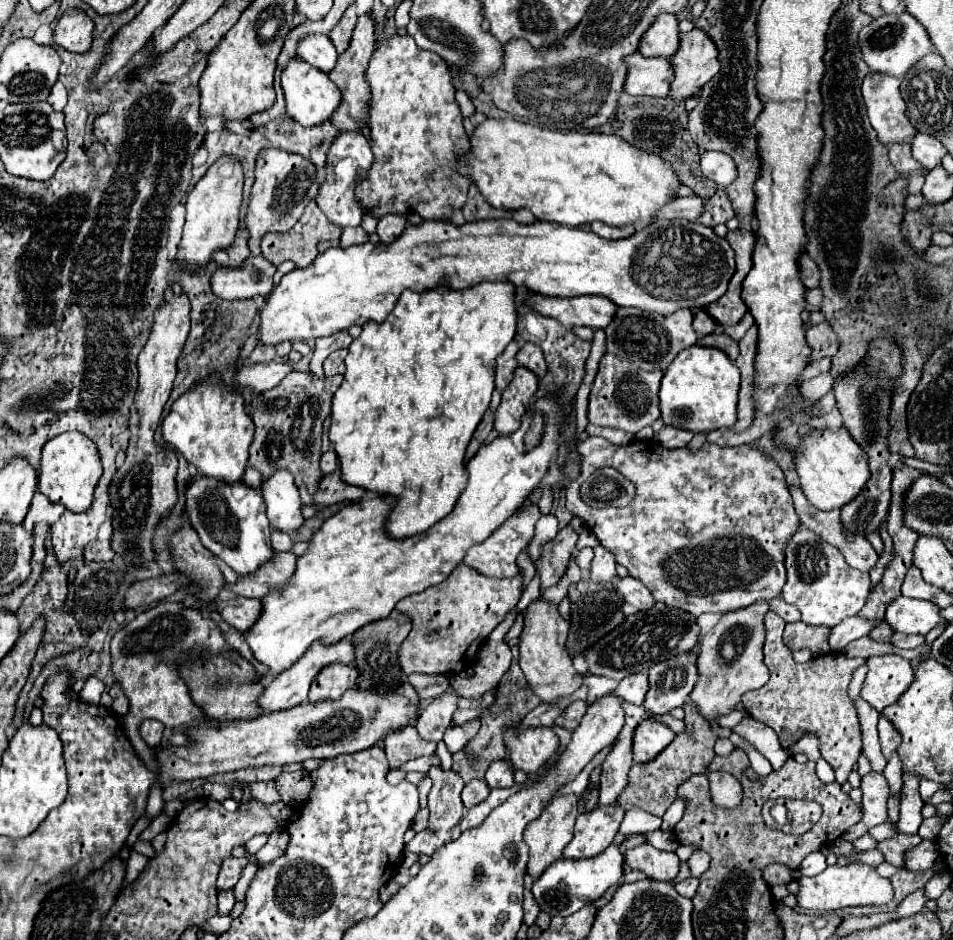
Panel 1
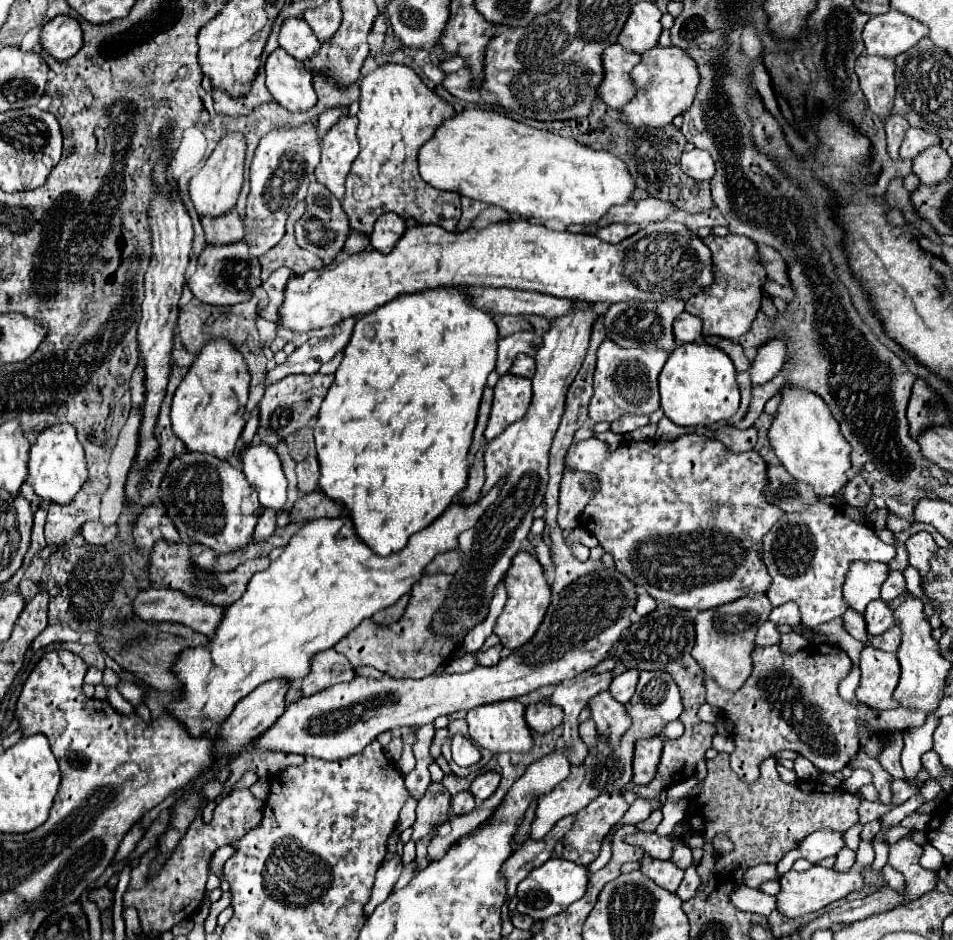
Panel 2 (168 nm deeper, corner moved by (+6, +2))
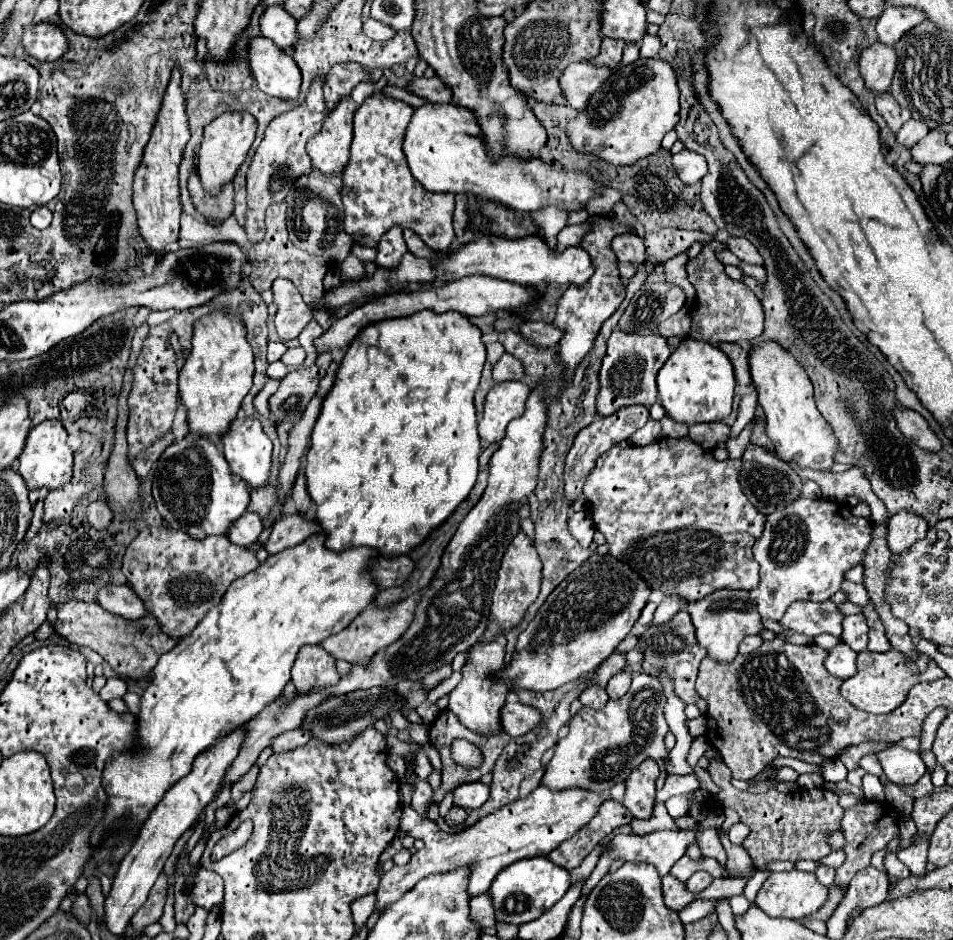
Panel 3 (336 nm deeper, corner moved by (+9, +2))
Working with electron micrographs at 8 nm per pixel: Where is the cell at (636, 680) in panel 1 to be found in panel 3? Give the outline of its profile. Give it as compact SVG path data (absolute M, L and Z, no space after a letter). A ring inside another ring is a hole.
M621 671L621 673L613 675L613 677L609 679L607 687L605 687L609 699L621 699L621 697L629 691L629 685L631 685L631 675L629 675L629 673Z

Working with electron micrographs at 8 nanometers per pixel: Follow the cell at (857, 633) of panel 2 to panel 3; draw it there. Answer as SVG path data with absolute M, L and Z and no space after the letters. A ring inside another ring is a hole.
M797 601L793 603L781 623L793 631L815 637L819 633L829 633L833 637L841 635L843 615L837 611L833 601Z

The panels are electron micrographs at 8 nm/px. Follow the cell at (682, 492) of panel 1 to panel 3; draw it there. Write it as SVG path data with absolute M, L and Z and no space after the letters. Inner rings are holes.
M689 437L661 439L645 447L623 449L615 445L597 459L583 493L589 499L595 527L605 535L613 557L627 561L645 577L651 589L659 589L665 595L679 595L687 601L699 601L717 589L751 591L759 585L759 565L753 561L751 547L763 533L765 515L743 495L737 481L739 467L741 459L715 461L709 451L701 449Z

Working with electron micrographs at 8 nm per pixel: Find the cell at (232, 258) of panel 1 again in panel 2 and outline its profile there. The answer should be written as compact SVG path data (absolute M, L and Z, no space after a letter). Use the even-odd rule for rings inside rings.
M236 209L228 211L216 219L204 217L202 227L204 227L208 245L232 245L232 243L242 241L242 237L244 237L244 223L238 217Z

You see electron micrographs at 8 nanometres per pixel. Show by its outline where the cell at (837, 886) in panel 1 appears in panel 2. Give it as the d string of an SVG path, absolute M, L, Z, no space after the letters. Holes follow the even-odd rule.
M860 841L860 849L856 851L856 863L852 865L852 869L848 873L836 873L834 867L822 867L822 865L814 865L812 869L802 871L802 873L796 873L796 871L784 873L780 877L782 889L776 895L778 911L786 917L800 917L800 915L806 915L806 913L820 911L822 907L838 901L838 899L844 899L846 895L850 895L854 891L860 891L866 885L864 871L868 871L872 867L872 861L874 861L872 843Z

